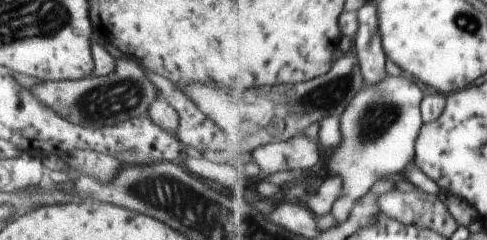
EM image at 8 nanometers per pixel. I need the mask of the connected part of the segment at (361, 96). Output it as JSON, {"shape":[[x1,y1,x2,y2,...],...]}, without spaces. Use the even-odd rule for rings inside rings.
{"shape":[[406,73,389,75,383,84,379,82,375,86,368,86,363,92,359,91,357,98,342,114,345,142,334,149,329,164,331,174,339,174,345,180,343,196,332,210,337,224,345,224,351,218,357,203,373,190,375,184,403,174,417,161,418,138,426,125,422,104,427,93,412,77]]}

